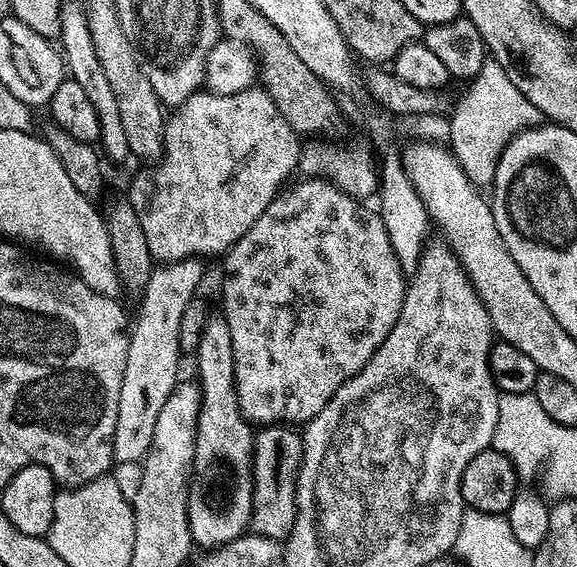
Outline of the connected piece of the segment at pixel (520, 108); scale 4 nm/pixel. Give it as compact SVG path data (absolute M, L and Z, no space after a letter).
M487 58L477 73L476 77L470 81L469 87L465 94L456 104L453 114L450 113L449 119L449 136L447 144L450 153L456 159L458 164L463 168L464 174L468 176L474 187L482 192L492 189L495 168L498 164L498 156L502 154L503 148L519 131L539 126L544 123L542 113L531 104L519 88L515 88L507 72L503 71L502 66L495 60Z

